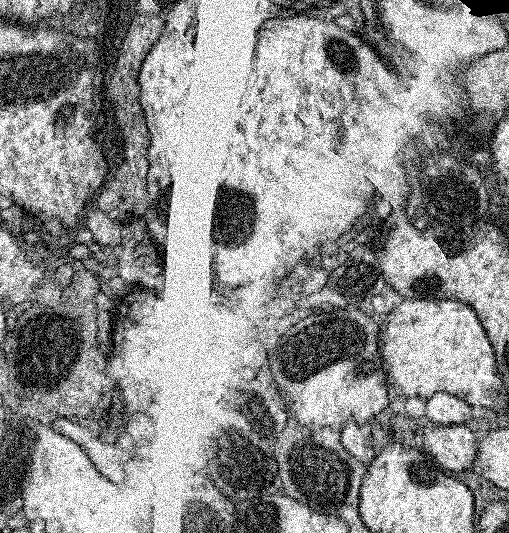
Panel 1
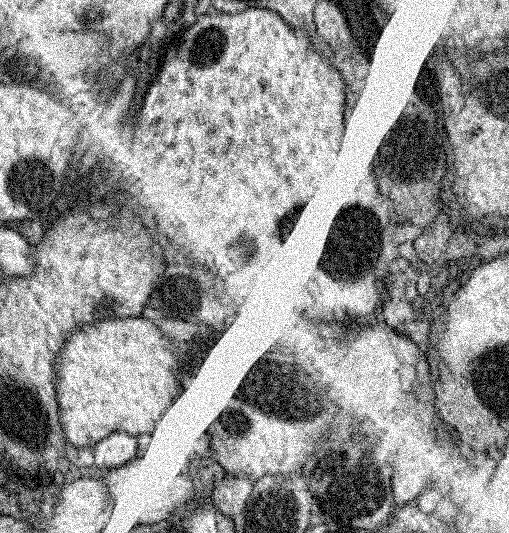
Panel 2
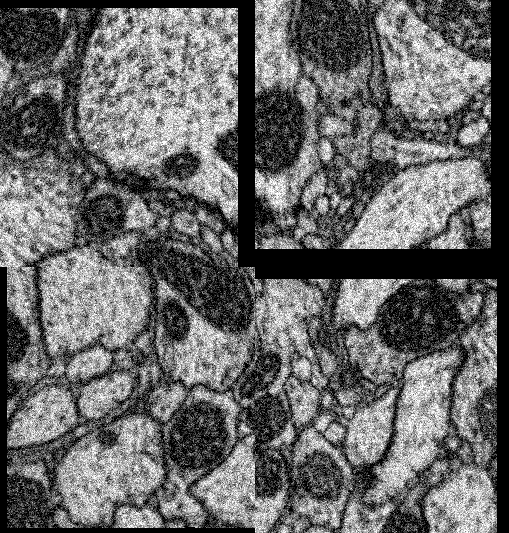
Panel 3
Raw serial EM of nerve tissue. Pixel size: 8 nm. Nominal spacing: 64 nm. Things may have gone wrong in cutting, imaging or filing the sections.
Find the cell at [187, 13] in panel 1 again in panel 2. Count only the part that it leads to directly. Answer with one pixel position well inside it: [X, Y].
[331, 23]

